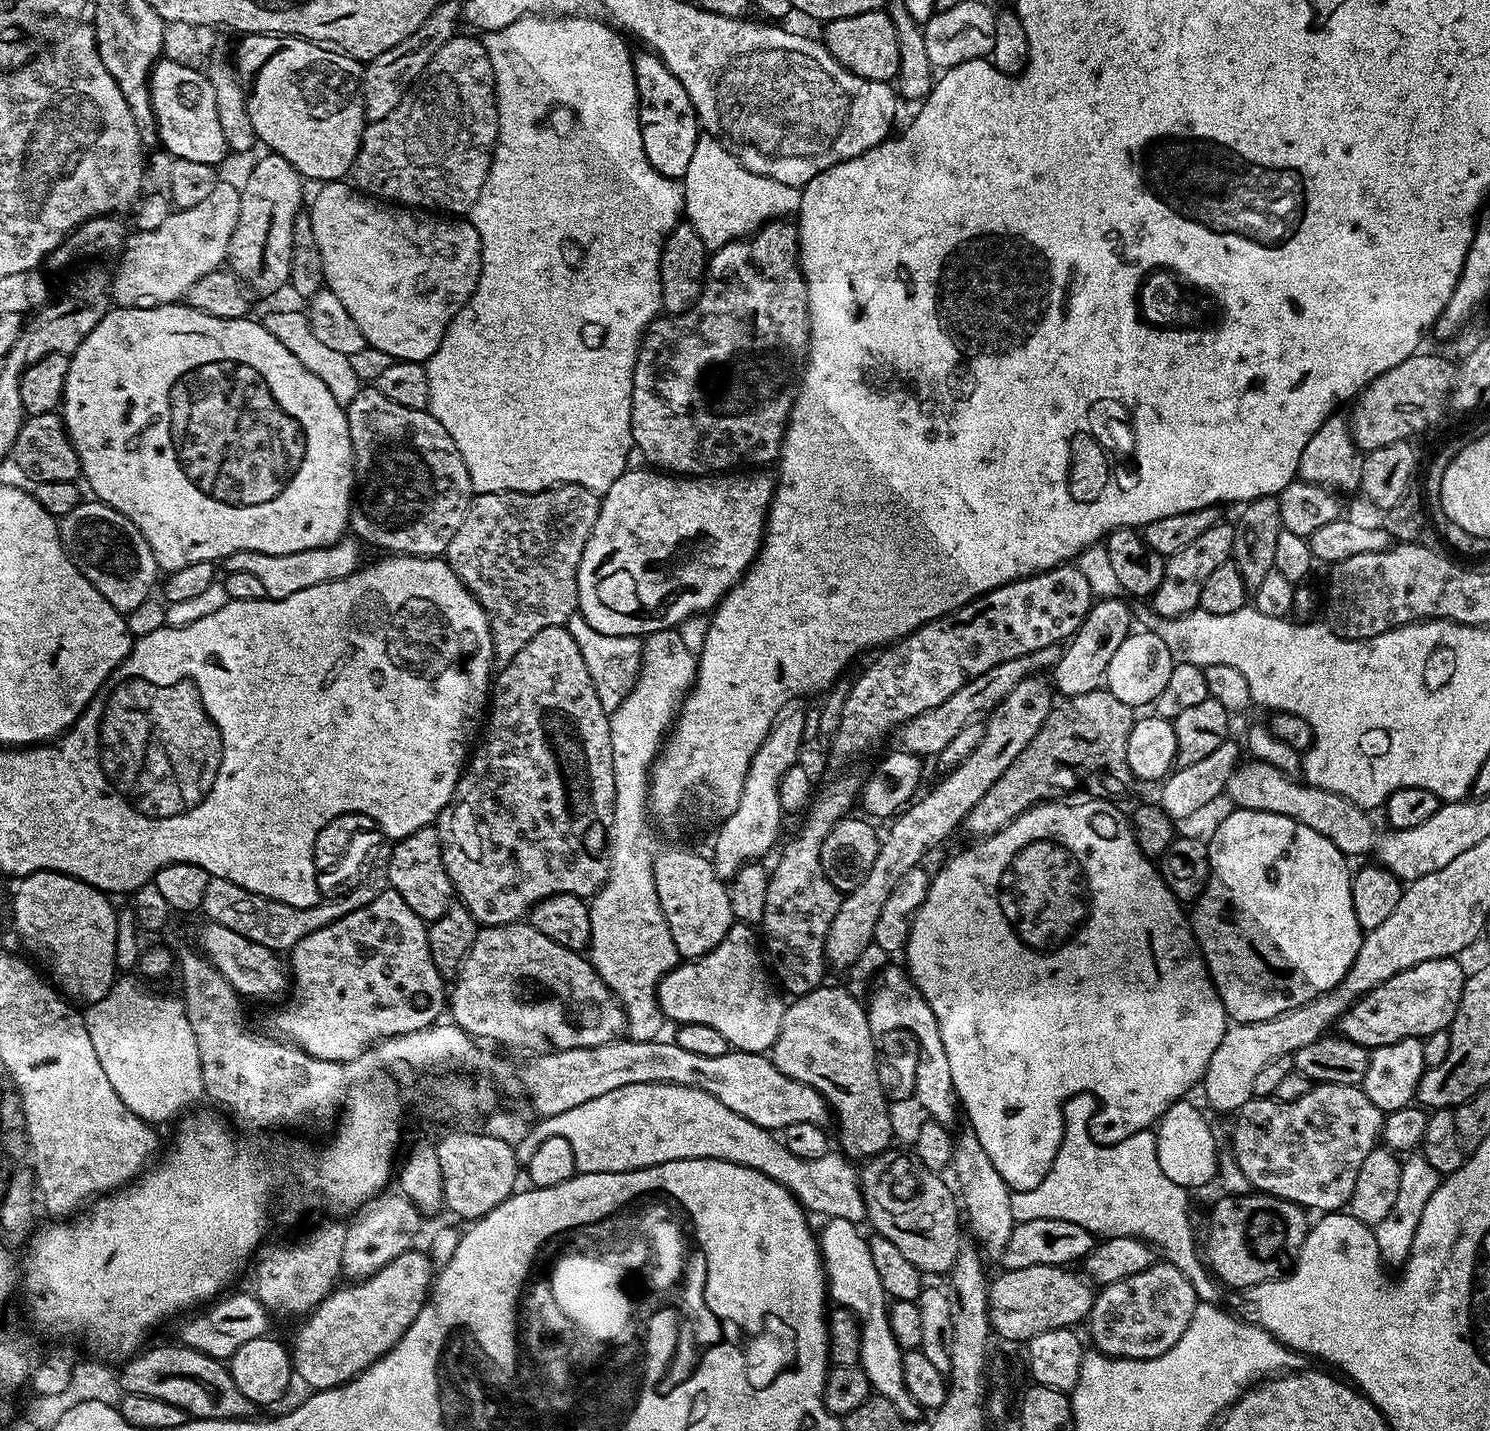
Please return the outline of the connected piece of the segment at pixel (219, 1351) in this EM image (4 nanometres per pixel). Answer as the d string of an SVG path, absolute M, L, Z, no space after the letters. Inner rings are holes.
M251 1291L236 1292L233 1296L228 1295L221 1295L211 1301L203 1310L189 1315L187 1317L189 1320L180 1328L179 1343L186 1348L193 1348L202 1354L212 1356L218 1361L228 1362L238 1350L238 1346L246 1346L246 1342L250 1342L254 1338L269 1335L270 1313L257 1296Z

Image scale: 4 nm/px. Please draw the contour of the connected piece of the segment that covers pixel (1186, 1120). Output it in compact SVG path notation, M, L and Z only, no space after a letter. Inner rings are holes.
M1185 1098L1172 1104L1165 1110L1155 1125L1154 1131L1158 1141L1160 1165L1170 1178L1170 1182L1178 1182L1178 1186L1189 1190L1204 1188L1217 1179L1216 1167L1220 1161L1220 1152L1216 1148L1216 1136L1208 1125L1208 1120Z

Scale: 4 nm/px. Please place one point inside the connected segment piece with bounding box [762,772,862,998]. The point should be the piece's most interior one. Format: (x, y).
(801, 902)

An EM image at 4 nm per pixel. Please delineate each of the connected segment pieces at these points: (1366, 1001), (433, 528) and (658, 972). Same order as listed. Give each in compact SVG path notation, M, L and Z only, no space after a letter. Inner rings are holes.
M1456 958L1431 960L1410 966L1410 970L1402 970L1402 974L1394 974L1394 978L1382 982L1344 1011L1338 1021L1339 1035L1371 1050L1390 1046L1390 1042L1398 1042L1408 1036L1423 1038L1451 1029L1466 979L1466 971L1460 962Z
M375 386L361 387L346 411L354 473L354 499L348 511L351 531L365 545L385 548L388 554L443 557L474 495L454 438L431 412L402 406ZM368 452L372 455L369 472Z
M667 628L652 632L643 639L641 645L639 678L630 694L619 704L618 710L609 715L611 762L614 763L614 820L608 831L607 882L589 903L591 938L588 956L592 967L621 1002L625 1014L625 1031L627 1037L634 1041L652 1041L661 1037L666 1017L657 1002L656 988L661 978L680 962L667 916L662 914L654 886L653 862L660 844L656 842L656 832L650 824L648 781L651 766L663 747L667 732L679 715L680 705L695 684L697 663L696 654L684 645L679 629Z

